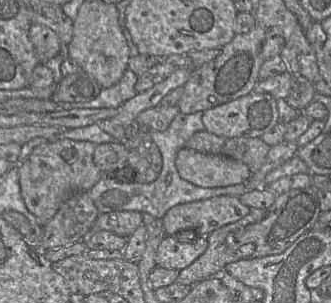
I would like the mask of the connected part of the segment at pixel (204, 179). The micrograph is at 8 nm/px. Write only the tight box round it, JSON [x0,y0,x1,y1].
[175,147,252,187]

